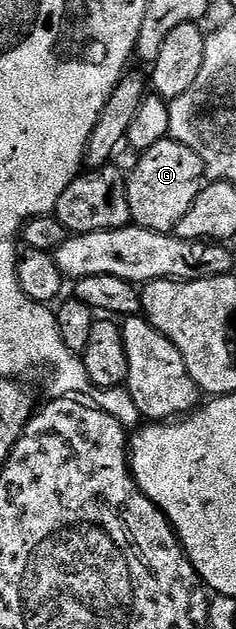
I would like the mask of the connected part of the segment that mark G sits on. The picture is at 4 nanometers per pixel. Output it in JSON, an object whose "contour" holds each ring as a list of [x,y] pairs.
{"contour":[[[171,137],[162,138],[157,144],[153,144],[153,148],[142,151],[136,158],[139,159],[136,160],[131,174],[129,170],[126,175],[131,221],[134,225],[149,232],[172,233],[177,228],[177,224],[181,224],[185,212],[189,212],[189,208],[193,208],[193,200],[197,200],[200,190],[205,185],[203,162],[191,148],[175,142]]]}

